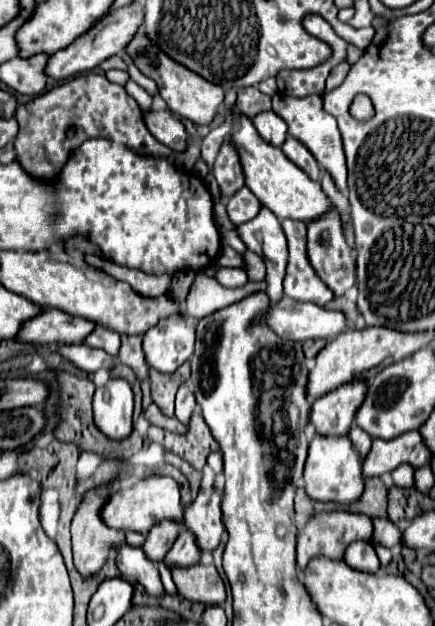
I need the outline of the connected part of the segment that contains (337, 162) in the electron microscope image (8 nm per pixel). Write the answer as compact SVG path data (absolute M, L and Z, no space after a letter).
M274 94L272 96L272 110L288 124L288 134L300 140L318 160L318 164L332 176L336 178L336 188L340 192L346 192L346 158L342 150L342 138L338 132L338 124L334 116L330 116L322 108L322 98L318 94L306 96L306 98L294 98L294 96L282 96Z

